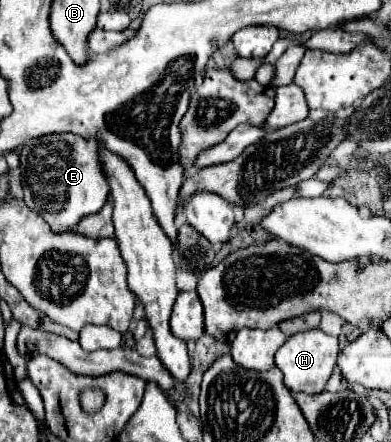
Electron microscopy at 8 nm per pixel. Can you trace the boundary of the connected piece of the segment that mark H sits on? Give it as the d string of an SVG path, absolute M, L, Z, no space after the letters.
M307 329L303 333L291 335L283 343L283 347L275 355L275 363L285 377L283 381L285 381L287 389L303 391L303 393L321 393L337 365L337 355L339 355L337 337L331 337L331 335L323 333L321 329Z

